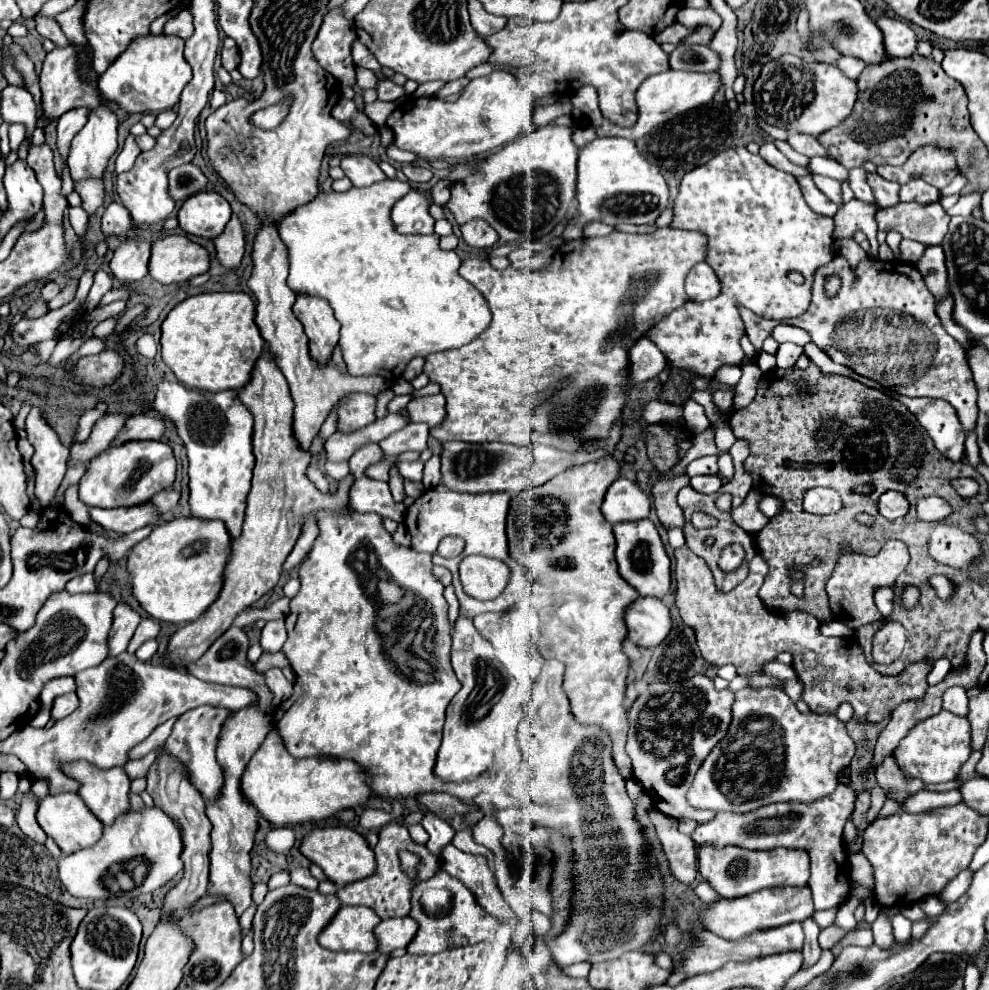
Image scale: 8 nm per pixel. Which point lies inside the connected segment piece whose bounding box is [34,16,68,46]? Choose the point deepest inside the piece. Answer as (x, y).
(47, 27)

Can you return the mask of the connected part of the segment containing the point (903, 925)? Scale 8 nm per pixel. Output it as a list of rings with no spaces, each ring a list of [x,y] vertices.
[[[896,914],[892,918],[892,926],[894,926],[894,938],[898,942],[906,942],[912,936],[912,922],[908,918],[904,918],[902,914]]]

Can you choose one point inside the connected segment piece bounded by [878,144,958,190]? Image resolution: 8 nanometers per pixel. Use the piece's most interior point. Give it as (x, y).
(931, 163)

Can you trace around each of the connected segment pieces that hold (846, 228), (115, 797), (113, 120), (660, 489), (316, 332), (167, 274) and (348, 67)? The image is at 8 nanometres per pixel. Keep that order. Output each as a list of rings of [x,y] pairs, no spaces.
[[[856,198],[846,202],[834,216],[834,240],[851,238],[852,230],[860,229],[870,240],[868,256],[879,260],[878,226],[874,220],[874,214],[876,214],[876,210],[872,206],[866,206],[864,202],[860,202]]]
[[[72,762],[64,772],[82,782],[80,796],[84,804],[102,824],[112,824],[120,814],[130,810],[130,778],[122,766],[112,770],[96,770],[88,762]]]
[[[98,92],[100,104],[96,108],[90,108],[88,114],[88,122],[84,124],[84,128],[76,134],[76,138],[72,140],[72,148],[70,148],[70,158],[68,158],[68,166],[70,166],[70,174],[76,180],[82,178],[102,178],[102,172],[110,160],[110,156],[118,150],[118,118],[114,114],[114,110],[106,104],[106,100],[102,98],[102,94]]]
[[[684,472],[680,476],[664,478],[654,484],[651,490],[653,506],[664,528],[684,528],[684,512],[676,502],[676,494],[688,482],[690,482],[690,476]]]
[[[300,294],[294,304],[294,316],[304,326],[310,356],[318,364],[328,366],[332,360],[334,346],[338,344],[338,332],[340,332],[340,322],[334,318],[334,312],[328,306],[328,302]]]
[[[166,234],[152,242],[150,276],[162,284],[190,280],[208,272],[208,252],[200,244],[190,242],[180,234]]]
[[[338,8],[324,16],[324,24],[312,44],[316,62],[334,76],[342,87],[352,86],[356,82],[354,62],[350,56],[350,44],[354,38],[354,24],[350,24]]]

